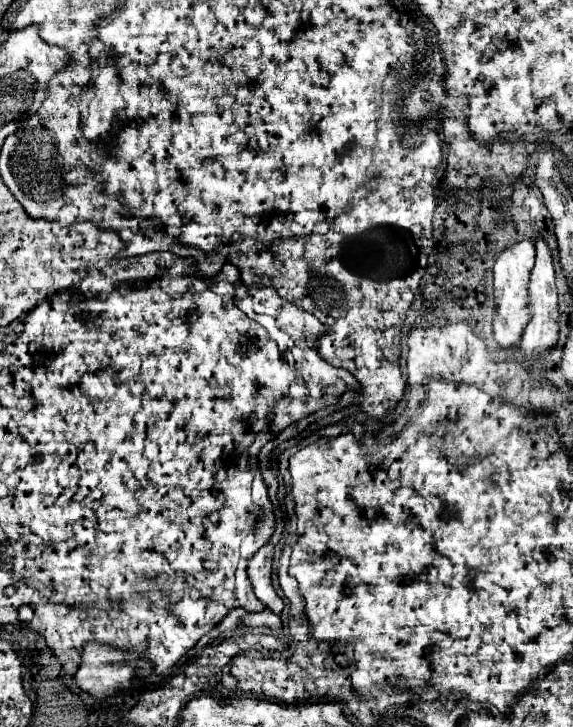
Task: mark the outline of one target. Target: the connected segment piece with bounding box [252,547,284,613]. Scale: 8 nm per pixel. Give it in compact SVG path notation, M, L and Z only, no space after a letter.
M272 547L260 549L258 555L252 557L252 587L256 597L274 613L280 613L284 609L282 599L276 595L270 575L272 575Z

